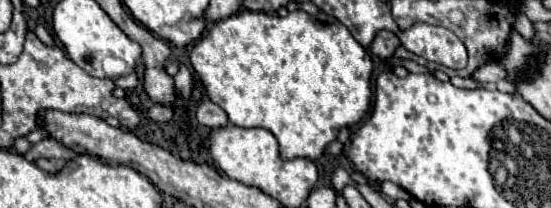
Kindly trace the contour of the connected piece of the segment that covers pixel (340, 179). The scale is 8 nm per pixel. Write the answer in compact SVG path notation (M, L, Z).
M337 168L335 172L333 172L333 176L331 176L331 182L333 182L333 188L337 190L337 192L341 192L345 186L355 186L355 182L353 182L353 178L351 178L351 174L349 172L345 172L343 168Z

